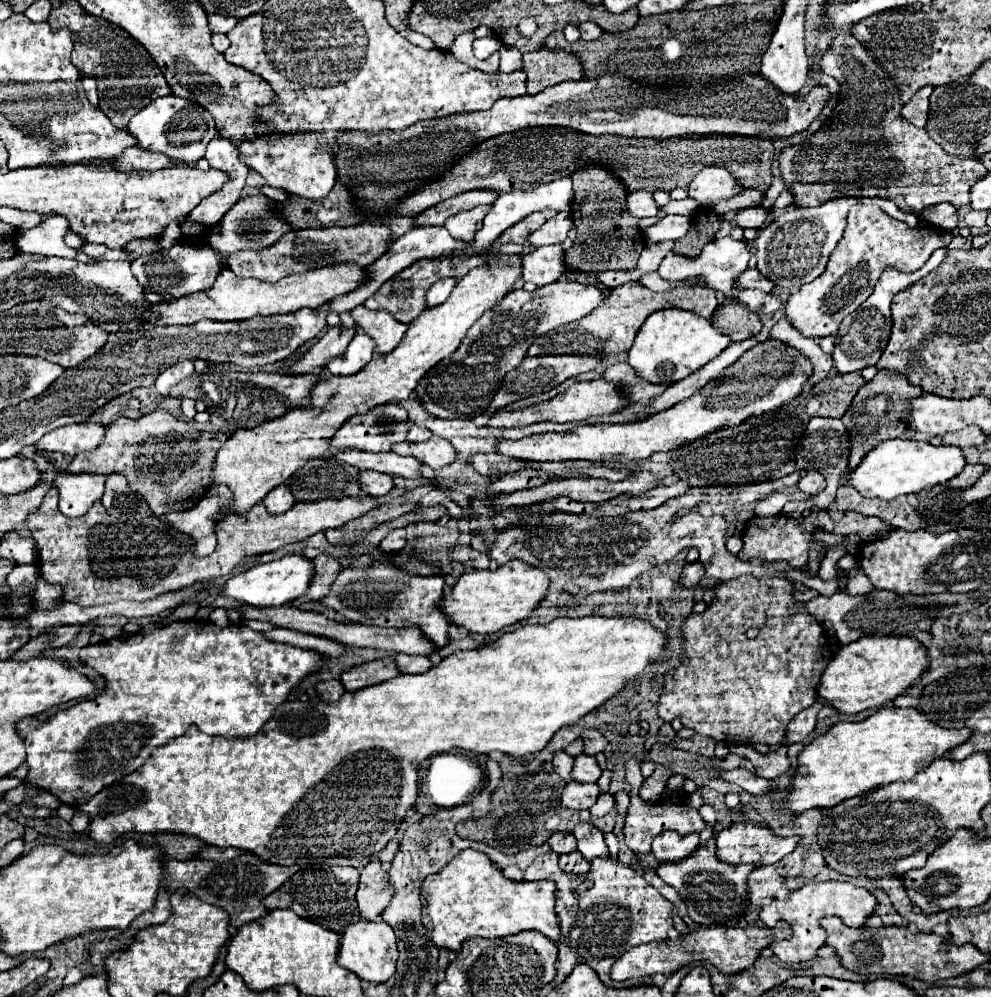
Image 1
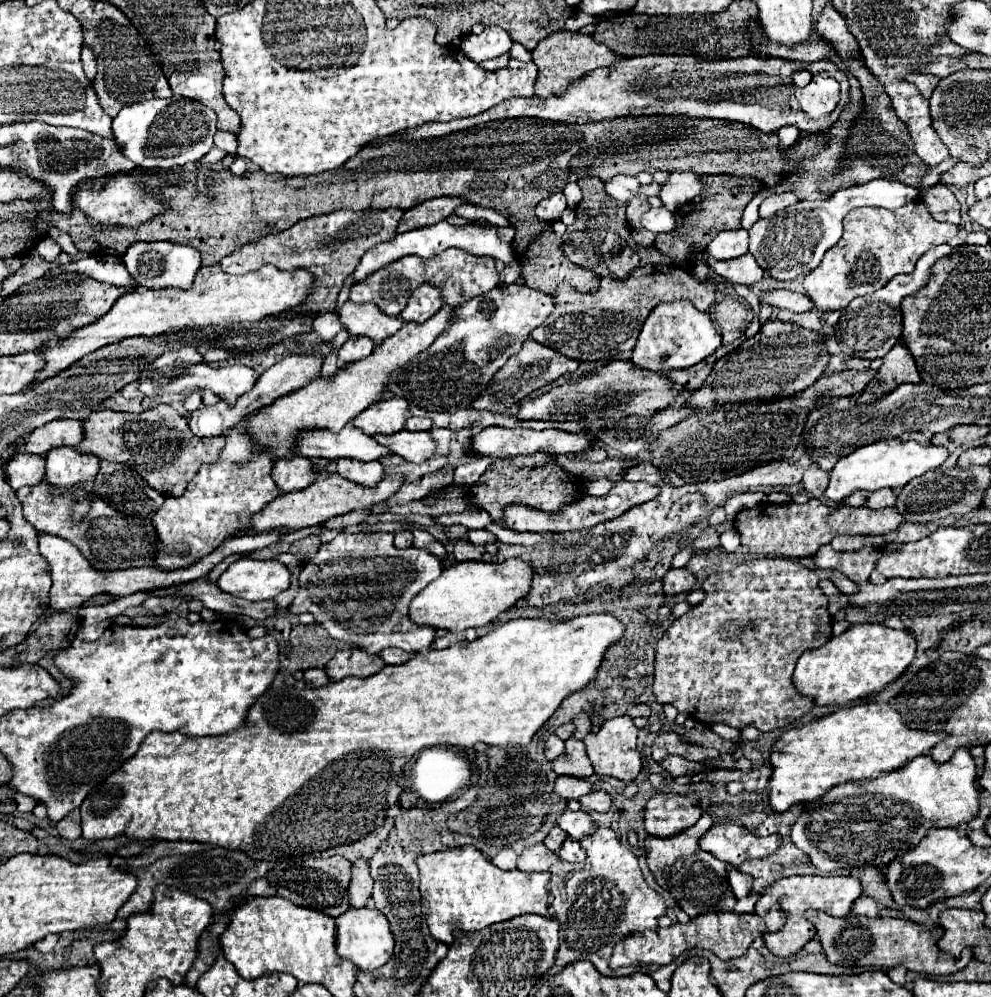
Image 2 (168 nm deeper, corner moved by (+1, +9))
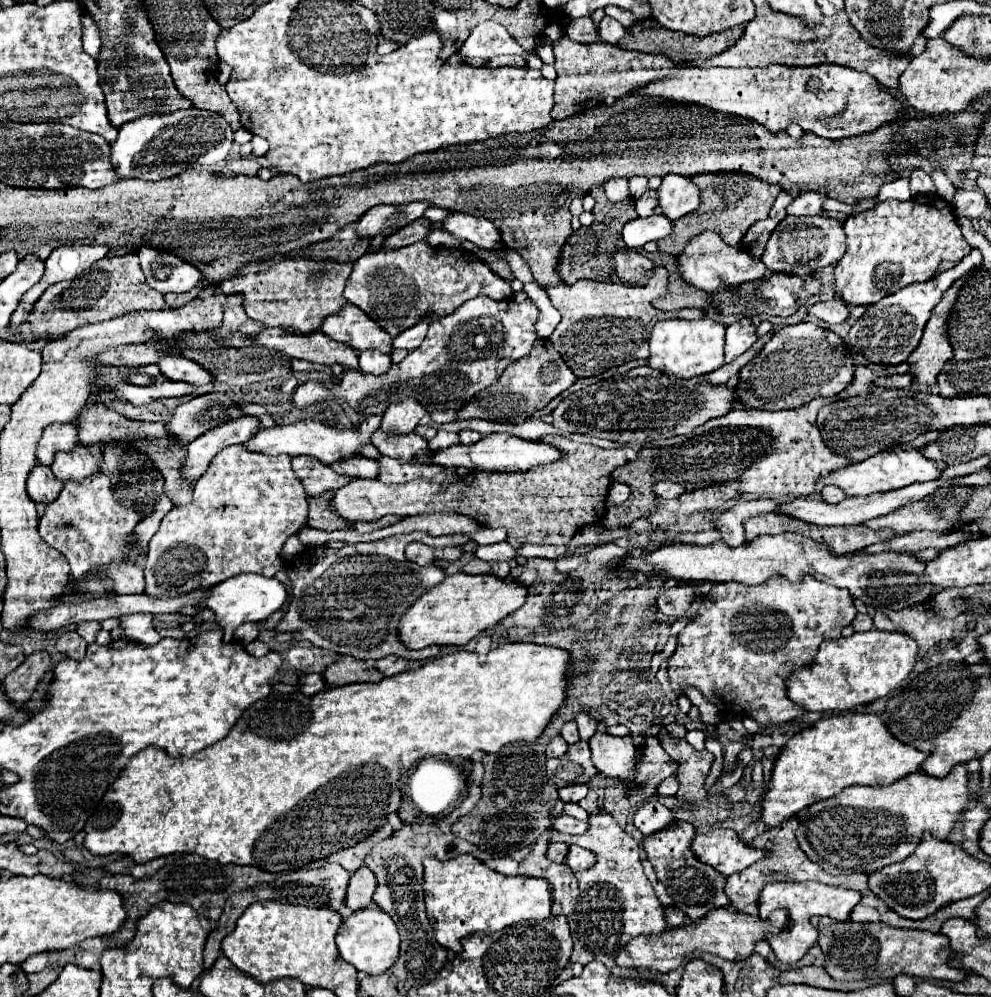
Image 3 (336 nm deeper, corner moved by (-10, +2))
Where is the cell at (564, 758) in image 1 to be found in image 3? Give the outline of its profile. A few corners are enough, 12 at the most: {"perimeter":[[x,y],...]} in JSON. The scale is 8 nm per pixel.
{"perimeter":[[555,735],[545,747],[547,757],[563,757],[567,743]]}

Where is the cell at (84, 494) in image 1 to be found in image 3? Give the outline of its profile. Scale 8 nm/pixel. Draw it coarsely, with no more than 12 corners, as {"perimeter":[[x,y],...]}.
{"perimeter":[[99,447],[55,453],[51,465],[59,481],[83,481],[99,471]]}

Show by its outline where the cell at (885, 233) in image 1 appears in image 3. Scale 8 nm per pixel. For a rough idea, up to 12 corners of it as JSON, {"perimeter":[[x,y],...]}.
{"perimeter":[[939,195],[847,217],[835,291],[873,305],[971,247]]}

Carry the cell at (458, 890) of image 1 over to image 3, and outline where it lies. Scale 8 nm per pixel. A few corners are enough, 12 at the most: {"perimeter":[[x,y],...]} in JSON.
{"perimeter":[[473,855],[425,859],[437,943],[551,917],[543,879],[501,875]]}

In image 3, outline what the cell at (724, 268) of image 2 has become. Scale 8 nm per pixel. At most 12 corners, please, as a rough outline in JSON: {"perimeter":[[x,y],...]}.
{"perimeter":[[703,231],[679,253],[685,283],[719,285],[763,279],[767,267]]}

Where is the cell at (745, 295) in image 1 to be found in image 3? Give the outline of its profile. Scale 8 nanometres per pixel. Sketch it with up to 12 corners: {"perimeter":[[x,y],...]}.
{"perimeter":[[841,297],[809,307],[809,315],[843,323],[851,311]]}

